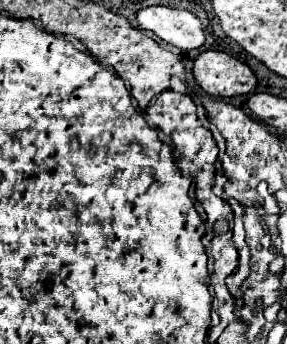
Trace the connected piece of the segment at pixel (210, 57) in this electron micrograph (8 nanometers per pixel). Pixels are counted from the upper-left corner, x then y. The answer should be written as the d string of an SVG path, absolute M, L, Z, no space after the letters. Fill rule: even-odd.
M214 50L202 52L196 58L194 78L204 92L222 98L250 96L258 88L254 72L244 62Z

